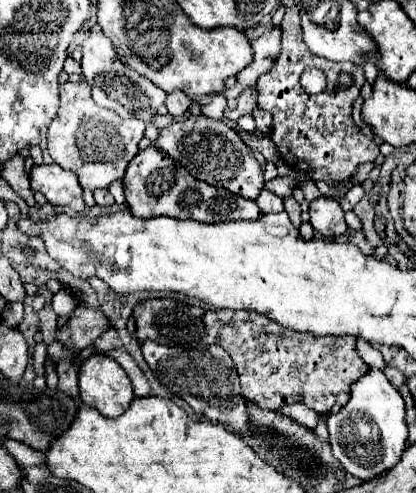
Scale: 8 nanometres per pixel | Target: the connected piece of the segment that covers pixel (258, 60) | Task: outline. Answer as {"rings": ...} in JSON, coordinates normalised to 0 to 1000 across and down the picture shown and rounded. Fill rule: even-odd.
{"rings":[[[651,57],[627,77],[618,77],[603,89],[608,93],[608,126],[579,146],[579,166],[570,166],[555,183],[541,183],[536,195],[570,199],[579,191],[579,183],[613,174],[618,158],[654,138],[666,114],[671,114],[671,97],[675,97],[671,81],[675,81],[671,57]]]}

